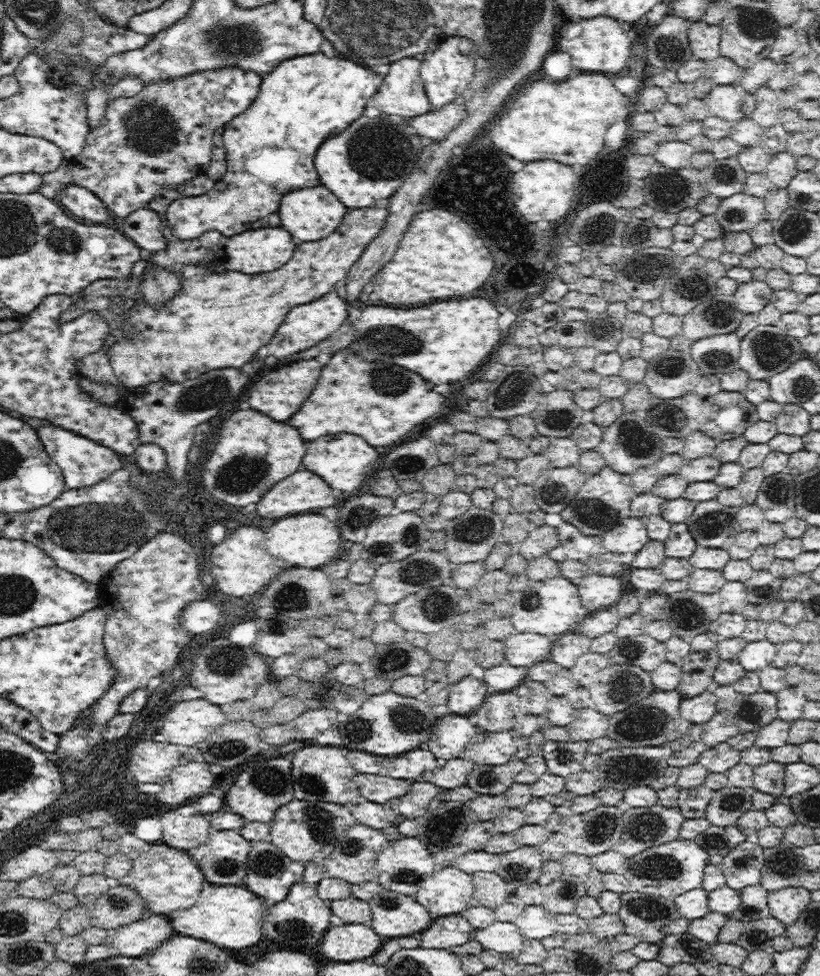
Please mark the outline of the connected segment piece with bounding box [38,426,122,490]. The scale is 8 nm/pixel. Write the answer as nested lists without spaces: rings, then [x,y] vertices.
[[[42,426],[38,430],[38,436],[44,442],[50,458],[54,459],[61,468],[66,490],[94,486],[100,480],[122,468],[122,461],[115,450],[98,444],[93,440],[88,440],[84,436],[76,436],[70,430],[62,430],[62,428],[56,428],[56,426]]]

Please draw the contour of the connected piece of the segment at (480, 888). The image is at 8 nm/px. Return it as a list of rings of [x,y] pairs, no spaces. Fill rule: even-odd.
[[[476,872],[471,875],[473,880],[473,898],[486,908],[496,908],[508,897],[507,882],[493,872]]]

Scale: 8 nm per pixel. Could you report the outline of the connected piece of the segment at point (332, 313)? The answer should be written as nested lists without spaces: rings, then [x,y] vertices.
[[[332,291],[323,294],[312,302],[293,306],[294,310],[290,310],[286,314],[286,320],[282,322],[282,326],[278,328],[278,332],[274,334],[274,338],[268,344],[269,356],[276,356],[276,358],[270,358],[270,360],[292,356],[297,352],[316,346],[325,338],[332,336],[332,333],[336,332],[342,326],[342,323],[347,320],[348,305],[346,299],[342,299],[336,291]]]

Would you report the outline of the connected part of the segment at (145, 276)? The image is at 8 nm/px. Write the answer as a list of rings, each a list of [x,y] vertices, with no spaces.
[[[147,262],[142,273],[138,291],[143,294],[144,300],[152,305],[164,304],[174,298],[180,290],[180,278],[176,272],[168,271],[158,265]]]

